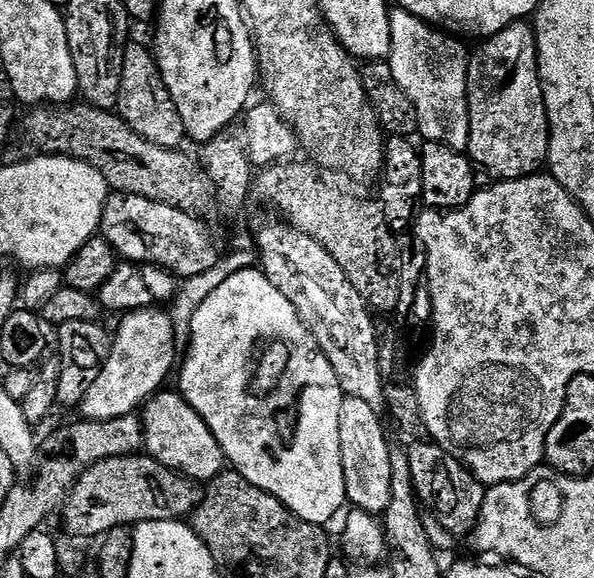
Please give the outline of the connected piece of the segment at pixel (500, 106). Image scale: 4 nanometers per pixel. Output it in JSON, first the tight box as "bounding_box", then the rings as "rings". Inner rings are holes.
{"bounding_box":[467,20,549,182],"rings":[[[522,20],[513,22],[507,28],[503,28],[498,34],[491,35],[484,39],[481,46],[475,49],[469,56],[469,71],[467,72],[467,96],[469,97],[469,148],[468,155],[474,167],[486,170],[490,174],[490,179],[504,180],[510,182],[516,178],[525,178],[528,174],[538,173],[549,161],[549,121],[547,120],[547,108],[543,100],[543,88],[539,80],[539,68],[537,67],[537,38],[533,34],[532,25],[528,21]]]}

